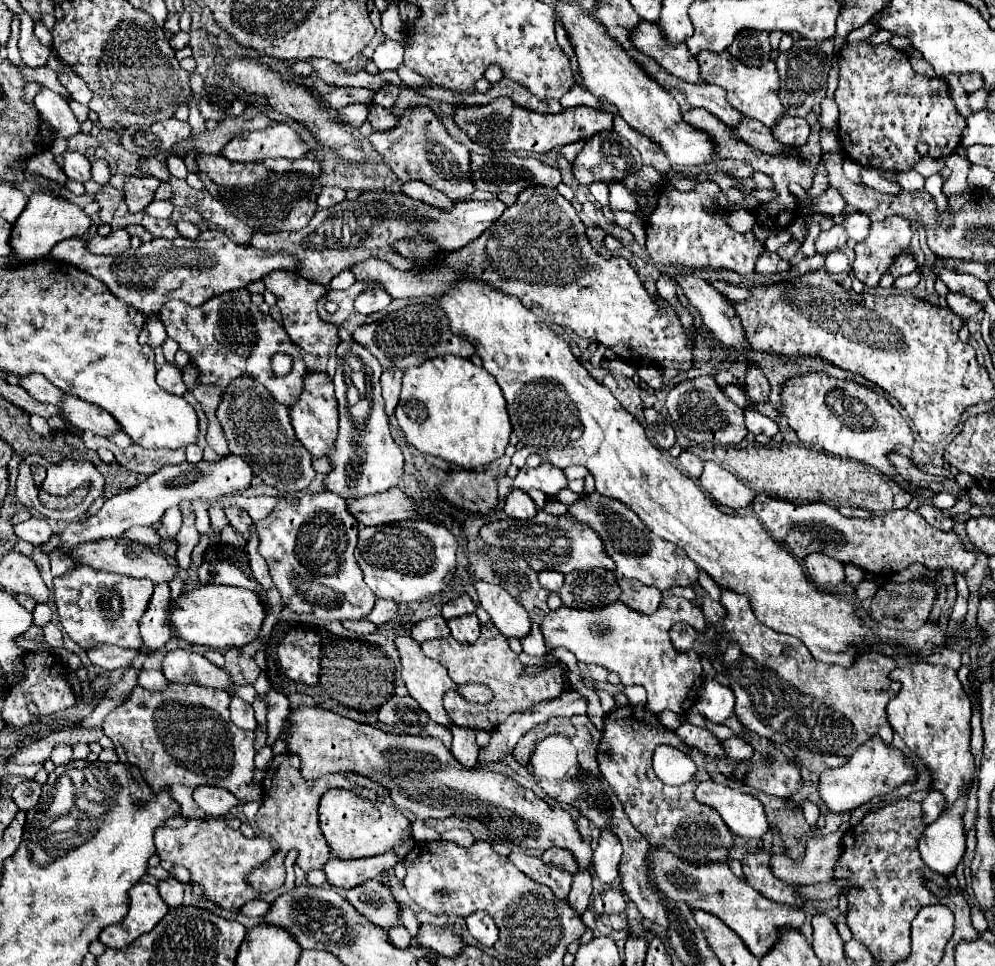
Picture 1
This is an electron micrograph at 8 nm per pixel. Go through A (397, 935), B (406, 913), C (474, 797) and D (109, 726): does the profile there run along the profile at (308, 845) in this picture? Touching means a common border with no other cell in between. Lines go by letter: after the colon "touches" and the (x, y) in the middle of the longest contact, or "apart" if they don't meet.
A: apart
B: apart
C: touches (311, 779)
D: touches (261, 793)

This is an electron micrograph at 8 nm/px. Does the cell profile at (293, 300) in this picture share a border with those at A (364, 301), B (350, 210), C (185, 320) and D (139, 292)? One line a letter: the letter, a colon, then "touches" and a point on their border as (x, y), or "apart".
A: apart
B: touches (309, 279)
C: touches (295, 344)
D: touches (280, 269)

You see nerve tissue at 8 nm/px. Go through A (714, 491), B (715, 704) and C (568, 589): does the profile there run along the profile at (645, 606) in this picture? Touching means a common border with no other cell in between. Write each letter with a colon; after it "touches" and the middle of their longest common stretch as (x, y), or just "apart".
A: apart
B: apart
C: touches (620, 588)

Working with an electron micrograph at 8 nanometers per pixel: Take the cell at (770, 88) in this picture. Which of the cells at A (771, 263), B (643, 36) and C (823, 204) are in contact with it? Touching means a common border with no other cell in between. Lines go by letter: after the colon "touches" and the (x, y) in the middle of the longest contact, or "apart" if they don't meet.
A: apart
B: touches (698, 69)
C: apart

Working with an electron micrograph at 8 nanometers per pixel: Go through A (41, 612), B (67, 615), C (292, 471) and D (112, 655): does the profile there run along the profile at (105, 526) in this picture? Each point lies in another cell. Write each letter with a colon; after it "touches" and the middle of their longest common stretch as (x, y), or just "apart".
A: apart
B: touches (67, 573)
C: touches (246, 462)
D: apart

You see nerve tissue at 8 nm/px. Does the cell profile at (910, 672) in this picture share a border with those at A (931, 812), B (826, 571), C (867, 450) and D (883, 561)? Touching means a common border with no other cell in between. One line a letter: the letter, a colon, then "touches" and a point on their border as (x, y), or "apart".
A: touches (942, 795)
B: apart
C: apart
D: apart

